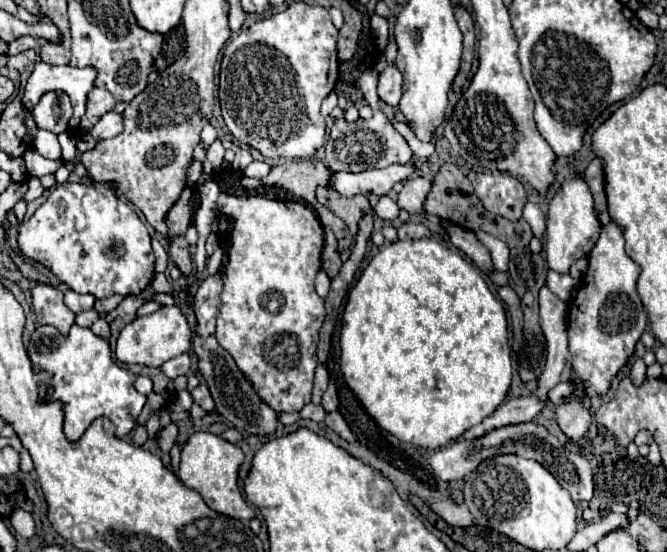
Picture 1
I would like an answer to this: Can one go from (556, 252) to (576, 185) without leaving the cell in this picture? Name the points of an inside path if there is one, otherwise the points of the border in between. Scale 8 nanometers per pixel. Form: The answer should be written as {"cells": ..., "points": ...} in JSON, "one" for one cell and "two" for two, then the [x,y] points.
{"cells":"one","points":[[561,232]]}

